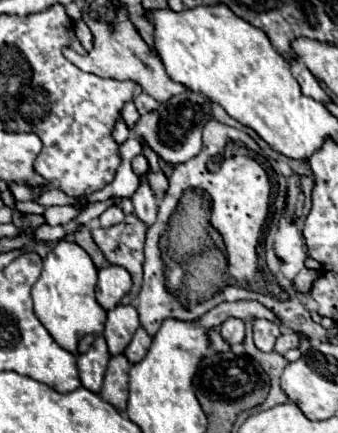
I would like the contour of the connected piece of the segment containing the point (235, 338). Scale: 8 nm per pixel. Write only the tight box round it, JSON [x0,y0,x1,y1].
[222,317,246,345]

